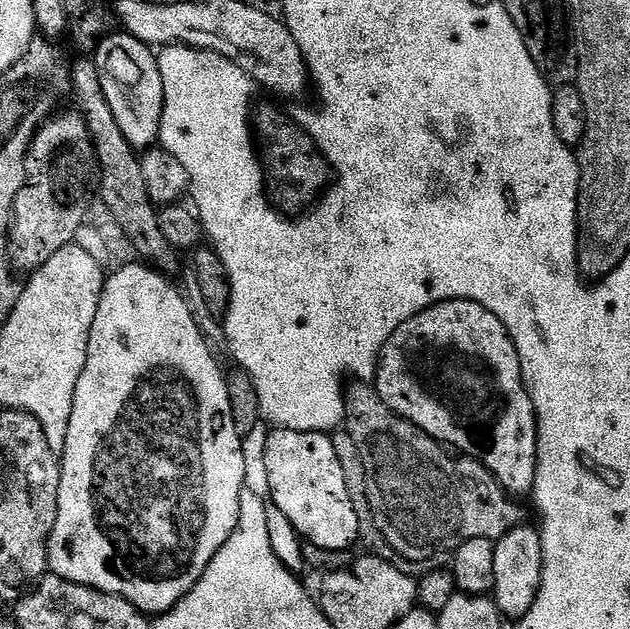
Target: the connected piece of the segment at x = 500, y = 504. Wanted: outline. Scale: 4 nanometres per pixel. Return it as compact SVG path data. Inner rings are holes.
M354 383L351 389L349 386L345 390L344 396L344 429L352 435L352 443L356 443L360 459L364 459L369 516L374 516L383 539L400 556L407 557L410 561L426 561L445 549L457 549L468 539L500 538L523 520L522 509L514 502L517 500L508 496L505 487L495 479L493 473L488 472L479 461L465 455L459 456L459 461L454 465L453 459L449 457L451 454L442 442L432 439L423 429L390 410L373 384ZM437 473L442 476L442 497L434 497L430 501L430 477L436 476Z

